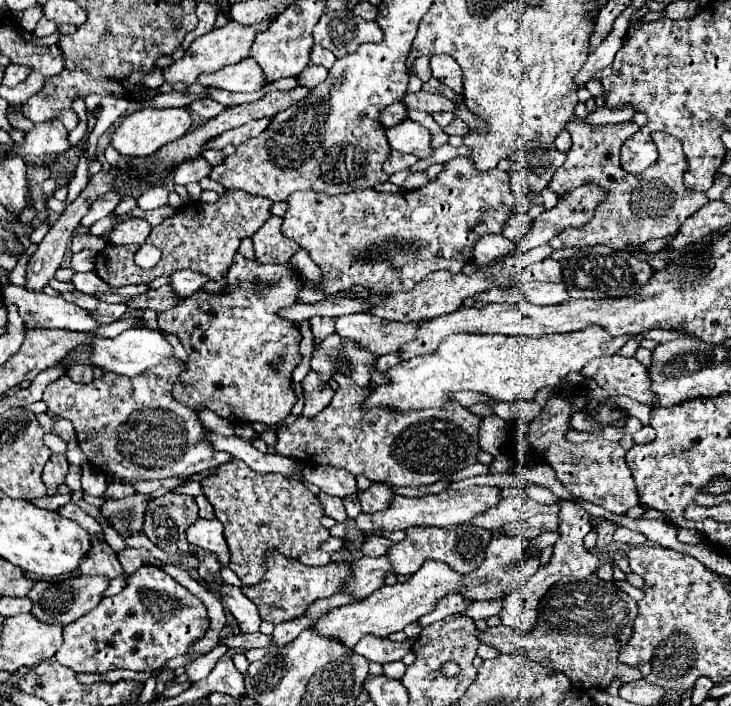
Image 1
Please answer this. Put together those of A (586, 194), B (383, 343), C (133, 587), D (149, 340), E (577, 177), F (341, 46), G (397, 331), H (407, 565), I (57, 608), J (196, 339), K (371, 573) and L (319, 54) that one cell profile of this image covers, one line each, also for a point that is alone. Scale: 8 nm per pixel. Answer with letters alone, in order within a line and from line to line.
A
B G
C
D
E
F
H
I
J
K
L

